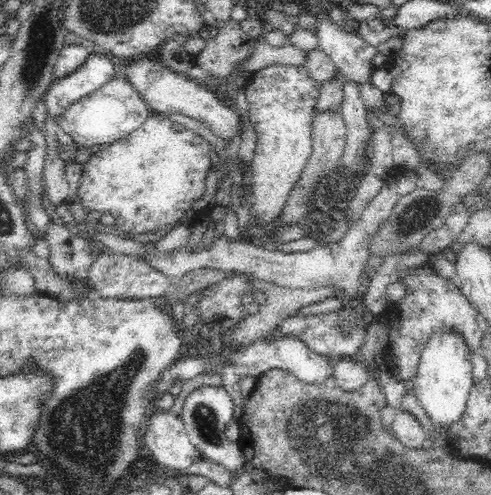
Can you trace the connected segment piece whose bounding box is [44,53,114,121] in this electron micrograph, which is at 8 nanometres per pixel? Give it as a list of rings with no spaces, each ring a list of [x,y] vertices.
[[[91,53],[77,71],[66,78],[56,78],[44,94],[47,114],[56,121],[64,109],[88,96],[114,78],[110,55]]]

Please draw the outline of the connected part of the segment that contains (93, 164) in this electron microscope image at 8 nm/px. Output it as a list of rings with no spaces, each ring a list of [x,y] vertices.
[[[152,112],[140,128],[128,136],[95,149],[88,162],[83,164],[80,186],[76,192],[78,200],[85,212],[94,213],[93,219],[105,212],[110,212],[114,216],[114,226],[120,232],[142,234],[152,230],[170,231],[178,226],[176,222],[192,208],[192,204],[204,196],[206,176],[210,172],[212,162],[210,152],[206,150],[210,144],[204,144],[202,152],[200,146],[202,146],[200,138],[194,132],[190,132],[186,126],[170,120],[168,115]]]

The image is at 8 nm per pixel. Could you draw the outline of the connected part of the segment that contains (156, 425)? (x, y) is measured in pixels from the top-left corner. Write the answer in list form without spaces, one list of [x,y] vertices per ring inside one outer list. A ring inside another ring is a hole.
[[[176,406],[170,411],[160,413],[151,410],[147,415],[147,431],[144,437],[145,446],[152,452],[152,460],[156,461],[172,473],[182,473],[194,460],[198,459],[199,452],[189,440],[187,430],[176,412],[182,406]]]

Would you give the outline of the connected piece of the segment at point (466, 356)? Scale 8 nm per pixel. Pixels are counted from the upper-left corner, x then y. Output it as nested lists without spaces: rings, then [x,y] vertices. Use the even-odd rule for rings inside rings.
[[[455,330],[434,332],[426,342],[418,370],[412,378],[413,390],[434,425],[446,427],[464,417],[468,396],[474,385],[471,356],[463,336]]]

